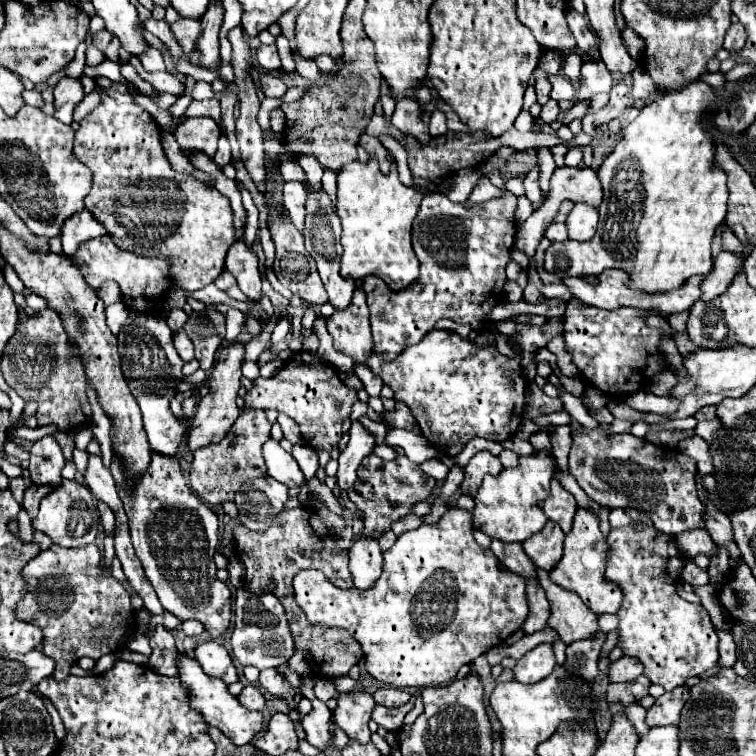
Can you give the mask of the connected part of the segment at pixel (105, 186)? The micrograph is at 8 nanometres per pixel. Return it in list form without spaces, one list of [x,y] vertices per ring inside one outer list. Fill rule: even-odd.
[[[113,82],[111,88],[103,92],[101,104],[75,132],[73,152],[93,172],[93,188],[85,198],[85,208],[105,224],[117,246],[139,256],[169,258],[173,264],[175,284],[189,292],[211,284],[223,272],[227,250],[235,242],[235,214],[229,200],[213,186],[171,168],[171,162],[161,148],[159,126],[141,106],[133,102],[125,84]]]

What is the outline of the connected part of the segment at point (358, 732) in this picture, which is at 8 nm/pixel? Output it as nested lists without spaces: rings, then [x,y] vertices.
[[[345,692],[339,696],[339,704],[333,712],[333,722],[339,724],[349,738],[367,744],[371,738],[367,722],[371,720],[373,708],[375,708],[375,702],[371,694]]]

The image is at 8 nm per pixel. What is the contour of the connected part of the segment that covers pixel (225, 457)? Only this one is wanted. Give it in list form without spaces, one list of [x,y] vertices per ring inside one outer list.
[[[263,410],[241,412],[235,426],[229,430],[229,434],[221,442],[195,450],[195,454],[193,454],[195,460],[193,460],[193,466],[189,472],[191,488],[207,504],[213,504],[213,506],[219,506],[225,500],[233,500],[235,492],[241,488],[241,484],[245,480],[263,476],[267,472],[263,456],[261,456],[261,446],[271,436],[269,430],[271,430],[271,422],[265,418]]]

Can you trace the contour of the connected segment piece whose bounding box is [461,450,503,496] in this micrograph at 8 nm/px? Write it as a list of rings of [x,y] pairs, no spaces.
[[[477,452],[469,464],[465,466],[465,478],[461,482],[461,492],[463,494],[469,494],[469,496],[475,496],[481,482],[483,482],[483,476],[485,474],[499,474],[501,472],[501,462],[497,456],[493,456],[491,452]]]

